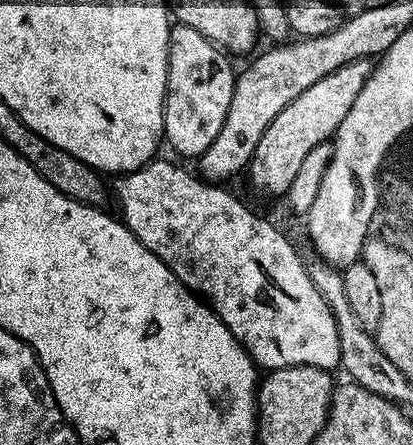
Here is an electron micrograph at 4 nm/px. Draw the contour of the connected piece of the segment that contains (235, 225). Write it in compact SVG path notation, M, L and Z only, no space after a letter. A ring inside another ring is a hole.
M151 160L142 169L131 170L129 174L123 174L115 181L118 183L112 186L112 190L113 193L114 190L118 193L118 206L122 209L121 221L125 222L126 227L140 239L144 248L152 251L189 290L193 290L195 294L209 303L218 313L220 321L230 329L232 336L236 336L236 340L247 350L252 361L259 367L271 371L282 369L285 366L312 365L322 370L333 371L333 366L337 367L340 363L340 336L336 332L336 320L332 316L324 296L320 292L316 292L316 284L312 284L306 271L306 262L294 251L293 244L268 219L261 218L254 210L249 210L236 195L229 194L225 185L211 184L199 177L197 173L191 172L189 174L184 167L177 166L174 162L158 161Z

